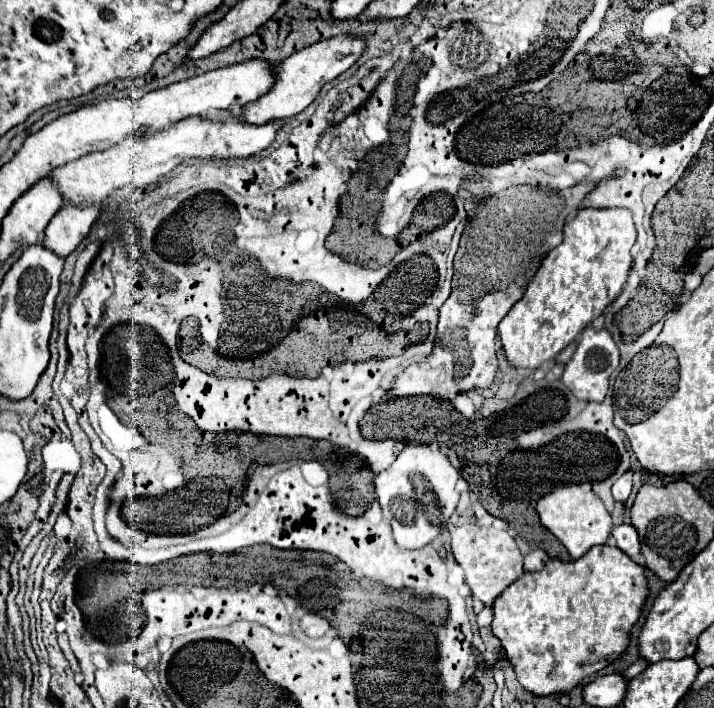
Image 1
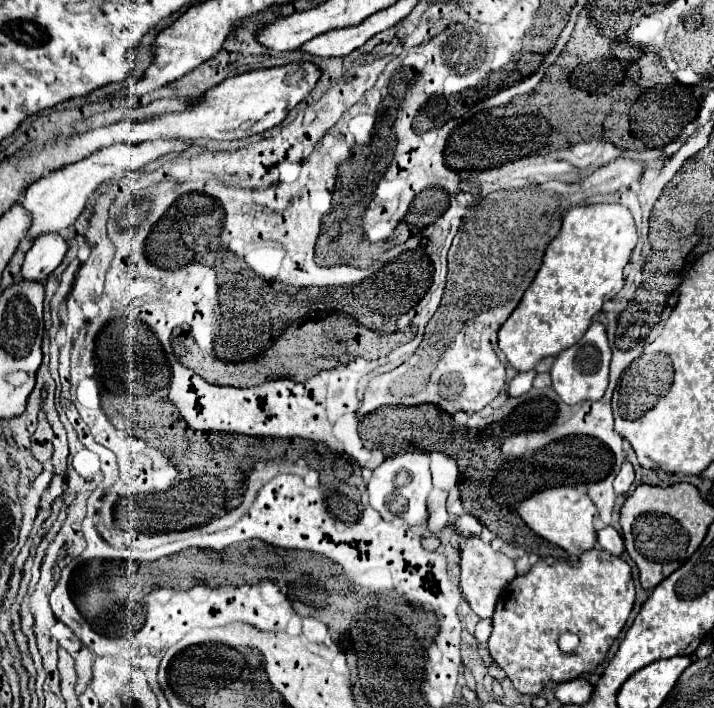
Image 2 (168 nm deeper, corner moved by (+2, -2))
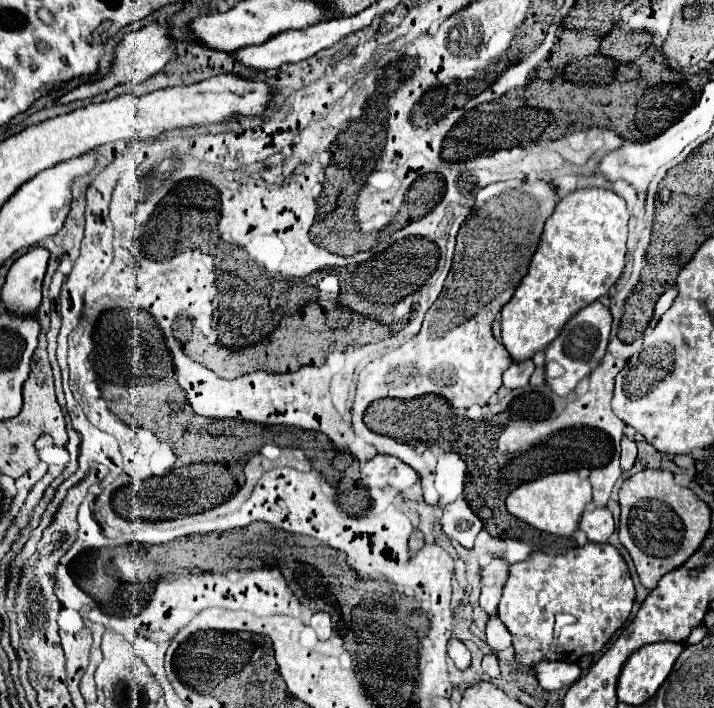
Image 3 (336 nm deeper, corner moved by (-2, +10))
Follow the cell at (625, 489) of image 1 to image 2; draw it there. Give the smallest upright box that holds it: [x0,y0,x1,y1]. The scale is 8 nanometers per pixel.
[613,462,633,496]

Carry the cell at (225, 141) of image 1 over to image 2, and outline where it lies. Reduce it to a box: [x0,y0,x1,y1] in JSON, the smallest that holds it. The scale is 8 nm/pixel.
[23,140,195,240]

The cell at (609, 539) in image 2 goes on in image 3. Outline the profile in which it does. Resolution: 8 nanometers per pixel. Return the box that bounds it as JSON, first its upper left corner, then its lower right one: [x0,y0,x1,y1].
[579,508,615,544]

